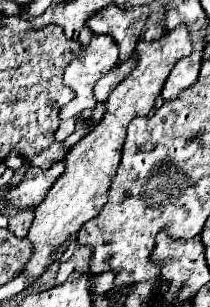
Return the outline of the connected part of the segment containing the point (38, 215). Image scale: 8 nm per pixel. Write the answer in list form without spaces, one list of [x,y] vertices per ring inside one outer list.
[[[186,24],[178,26],[166,38],[156,42],[138,42],[136,54],[138,54],[138,66],[130,72],[128,78],[124,78],[108,96],[106,100],[106,114],[76,146],[70,148],[70,154],[66,156],[66,172],[56,180],[56,184],[50,188],[46,198],[38,208],[34,208],[34,222],[30,226],[28,238],[34,244],[34,254],[30,262],[26,264],[26,270],[22,270],[24,276],[42,274],[44,268],[50,264],[52,252],[66,242],[72,234],[76,234],[84,222],[94,218],[102,210],[102,206],[108,200],[108,186],[112,176],[118,170],[122,146],[126,138],[126,128],[136,116],[148,116],[148,112],[154,108],[156,98],[162,92],[162,86],[174,68],[174,64],[192,52],[192,40]]]

